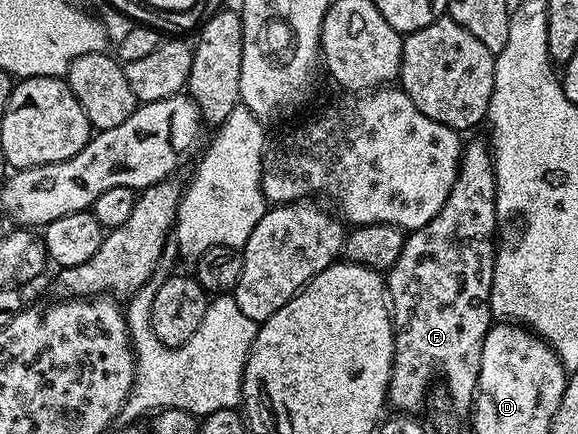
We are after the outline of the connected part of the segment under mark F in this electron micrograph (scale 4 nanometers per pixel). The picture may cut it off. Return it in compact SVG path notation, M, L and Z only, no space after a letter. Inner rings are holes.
M473 140L470 144L468 141L464 145L461 169L457 172L455 186L451 186L447 202L443 202L443 210L439 210L427 226L414 228L406 235L403 250L399 258L395 258L395 266L387 273L387 295L393 317L393 365L387 404L401 414L417 414L420 408L426 407L436 372L445 379L444 391L449 393L450 402L458 413L468 413L477 395L483 342L495 320L489 299L495 255L493 231L499 223L493 154L490 145L482 140Z

